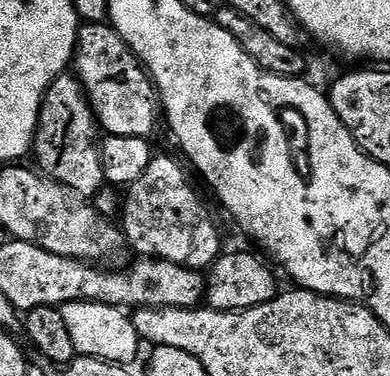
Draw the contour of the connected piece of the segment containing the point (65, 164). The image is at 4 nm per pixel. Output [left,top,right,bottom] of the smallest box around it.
[34,73,105,199]

